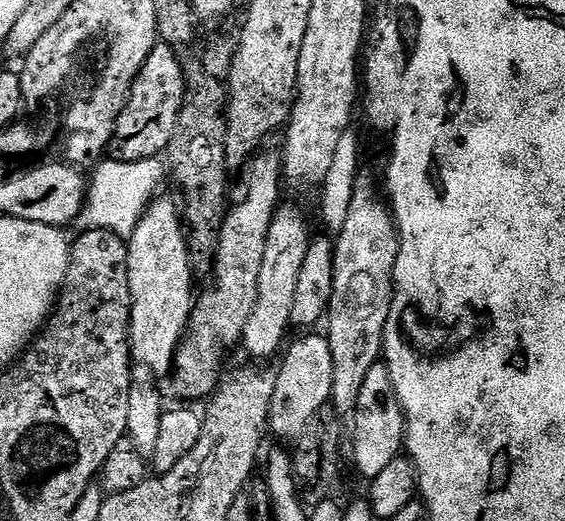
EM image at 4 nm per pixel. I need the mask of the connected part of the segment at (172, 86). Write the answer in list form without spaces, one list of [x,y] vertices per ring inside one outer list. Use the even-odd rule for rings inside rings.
[[[165,44],[155,46],[144,60],[144,68],[130,89],[124,112],[116,120],[116,132],[110,141],[109,157],[116,161],[140,161],[165,155],[178,127],[182,101],[186,99],[186,75],[183,63],[174,59],[175,51]]]

